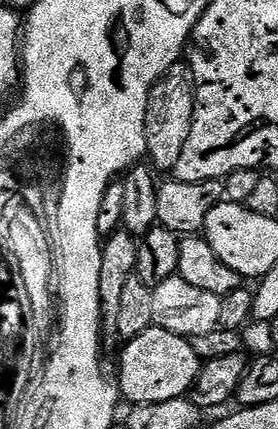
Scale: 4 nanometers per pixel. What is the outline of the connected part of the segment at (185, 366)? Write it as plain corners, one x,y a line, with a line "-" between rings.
156,326
147,329
133,340
124,345
121,352
121,380
119,379
119,392
130,401
130,405
154,404
155,402
171,402
188,397
197,382
197,375
201,372
203,356
192,348
190,341
179,334
171,334
171,330
163,330

